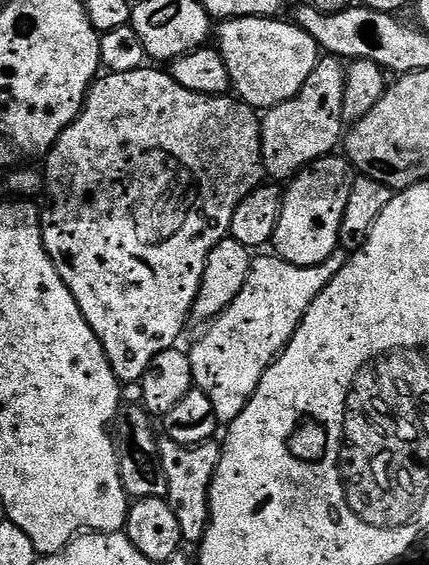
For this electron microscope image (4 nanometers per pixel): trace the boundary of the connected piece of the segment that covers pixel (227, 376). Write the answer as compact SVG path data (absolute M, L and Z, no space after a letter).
M337 251L332 257L325 259L325 263L313 267L297 267L293 263L282 261L277 255L270 256L256 256L252 260L251 270L245 279L245 287L241 287L241 295L237 295L231 306L206 326L207 334L189 349L195 388L209 395L213 411L217 411L217 419L221 423L229 423L237 419L237 415L241 415L241 411L257 391L267 368L291 341L305 311L309 311L313 299L321 295L323 288L338 275L341 267L345 267L348 259L346 252Z

